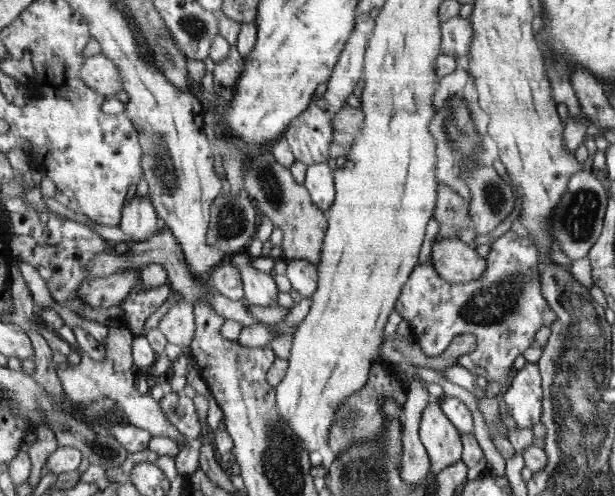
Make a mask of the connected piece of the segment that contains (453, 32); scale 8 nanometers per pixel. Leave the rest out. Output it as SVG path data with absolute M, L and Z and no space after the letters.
M454 16L442 22L442 52L456 58L467 55L473 40L473 28L469 20Z

